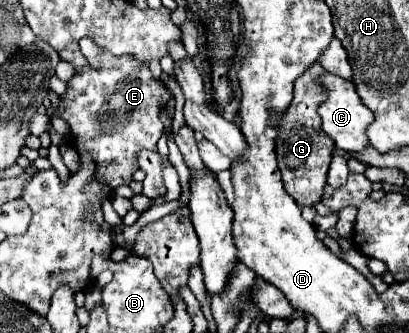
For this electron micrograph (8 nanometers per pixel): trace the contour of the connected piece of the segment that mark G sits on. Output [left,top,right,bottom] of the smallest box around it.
[277,63,335,207]

